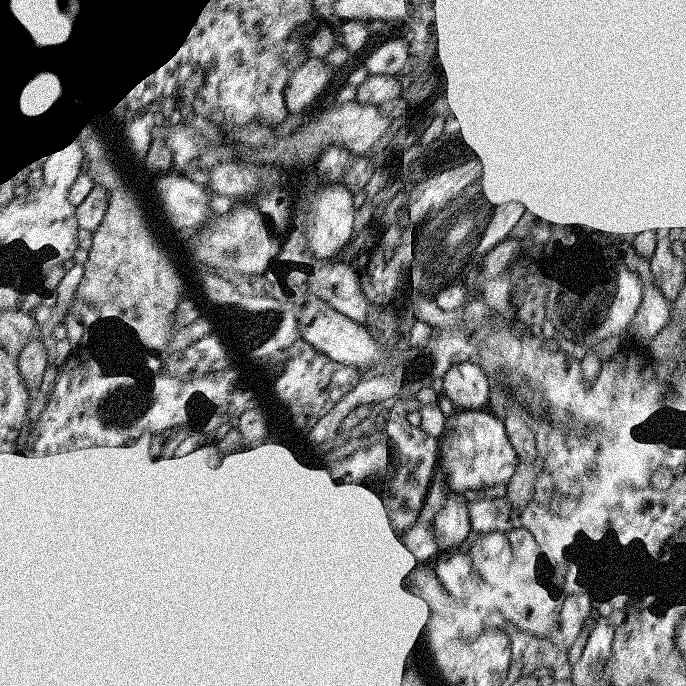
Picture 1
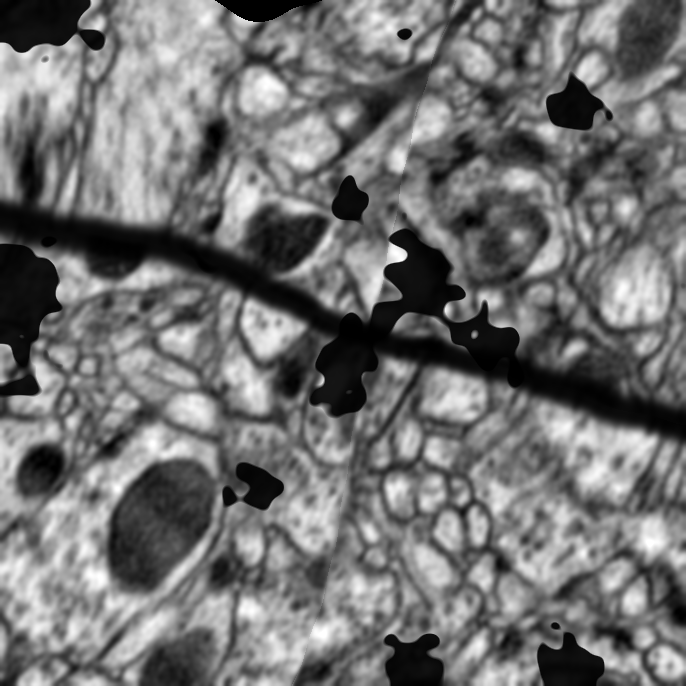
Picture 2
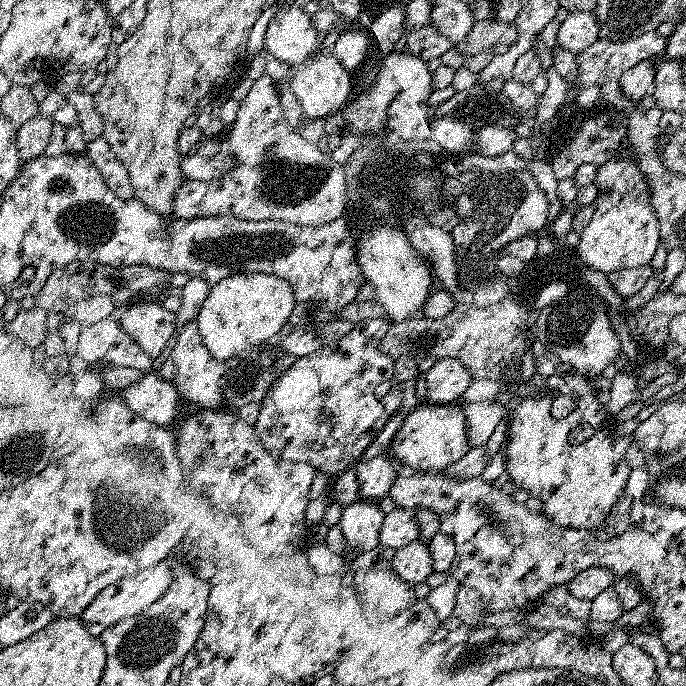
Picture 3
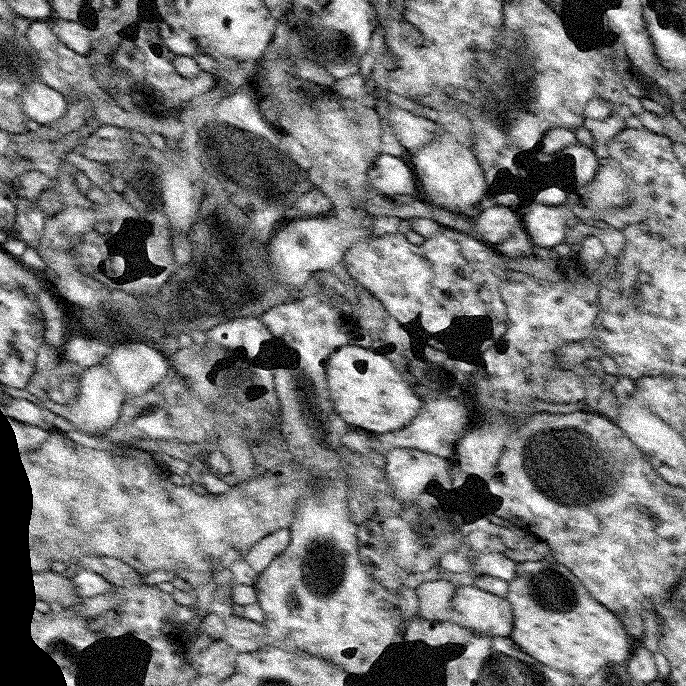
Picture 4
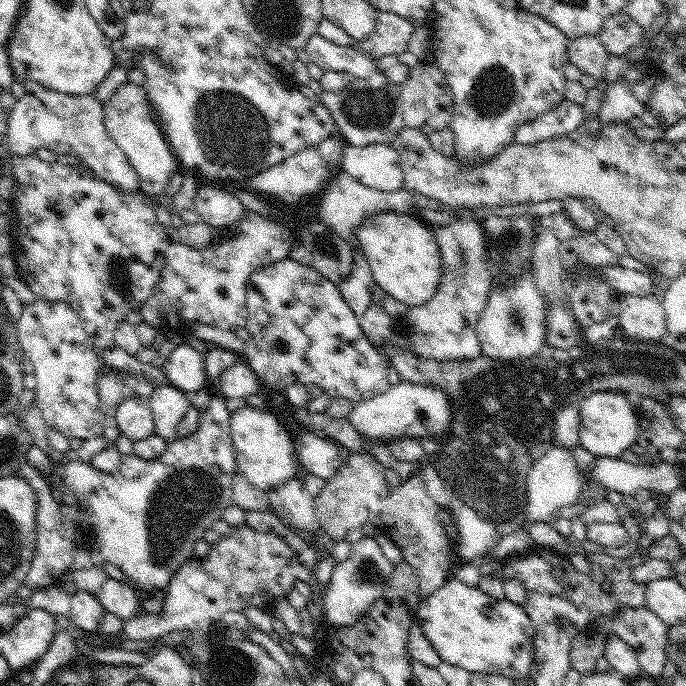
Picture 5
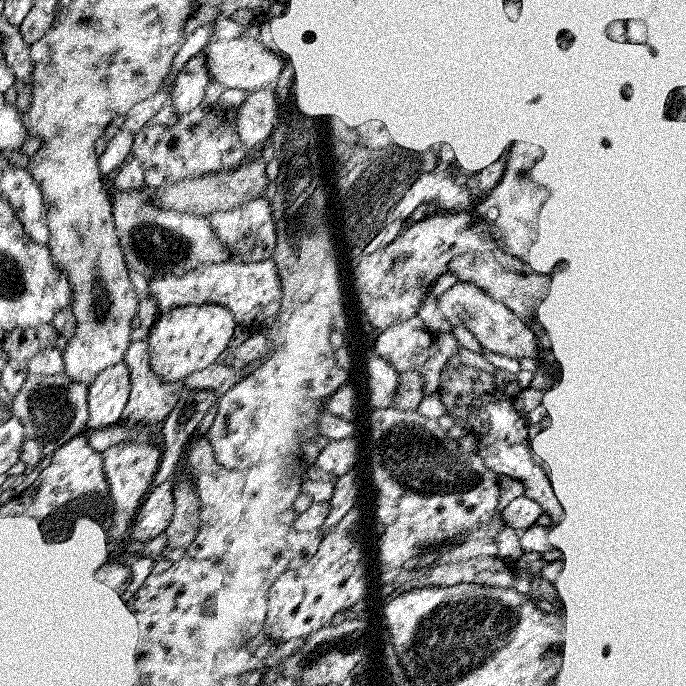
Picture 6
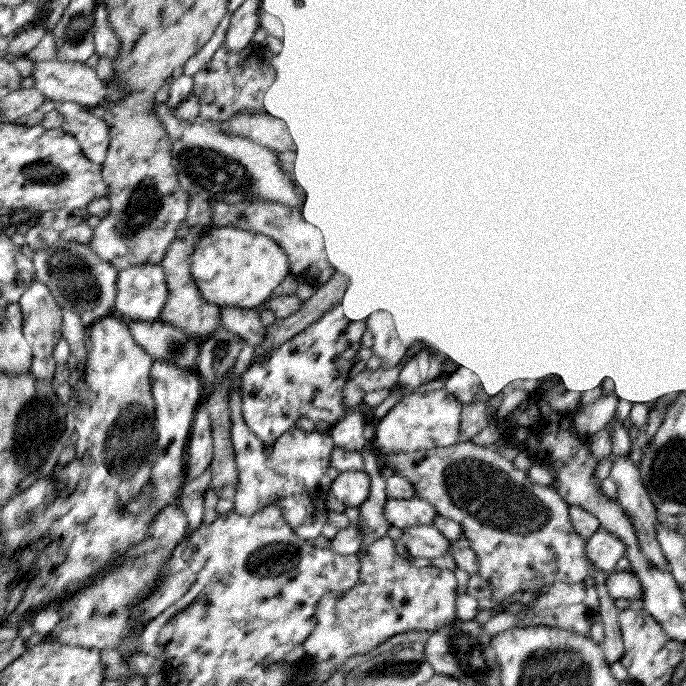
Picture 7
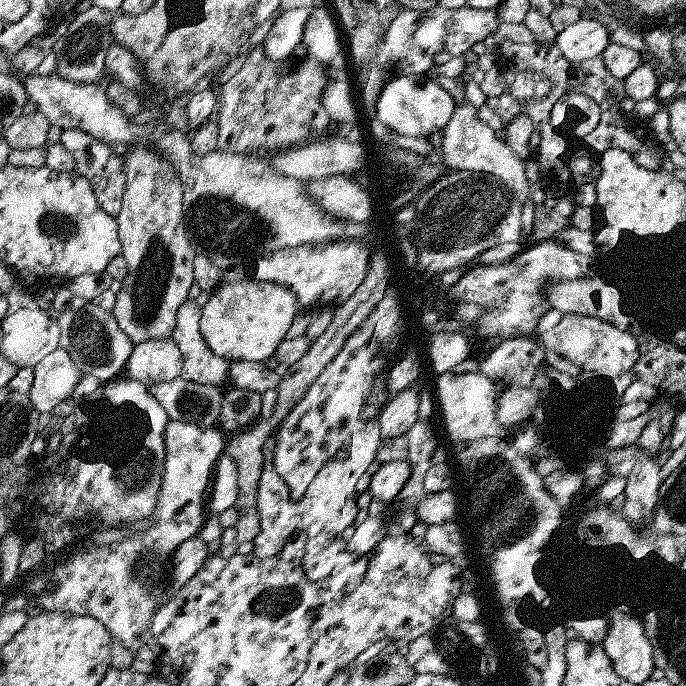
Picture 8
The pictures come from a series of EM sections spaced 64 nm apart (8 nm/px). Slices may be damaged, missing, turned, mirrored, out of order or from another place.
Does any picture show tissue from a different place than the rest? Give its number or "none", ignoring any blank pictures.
none

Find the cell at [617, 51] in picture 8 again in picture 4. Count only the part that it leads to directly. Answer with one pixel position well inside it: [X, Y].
[61, 68]

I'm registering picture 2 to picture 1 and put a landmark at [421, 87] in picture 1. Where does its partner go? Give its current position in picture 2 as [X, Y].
[504, 77]

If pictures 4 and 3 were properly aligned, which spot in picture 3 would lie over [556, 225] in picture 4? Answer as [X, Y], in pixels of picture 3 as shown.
[361, 530]

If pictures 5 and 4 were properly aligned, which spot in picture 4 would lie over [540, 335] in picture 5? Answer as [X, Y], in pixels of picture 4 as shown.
[212, 351]

